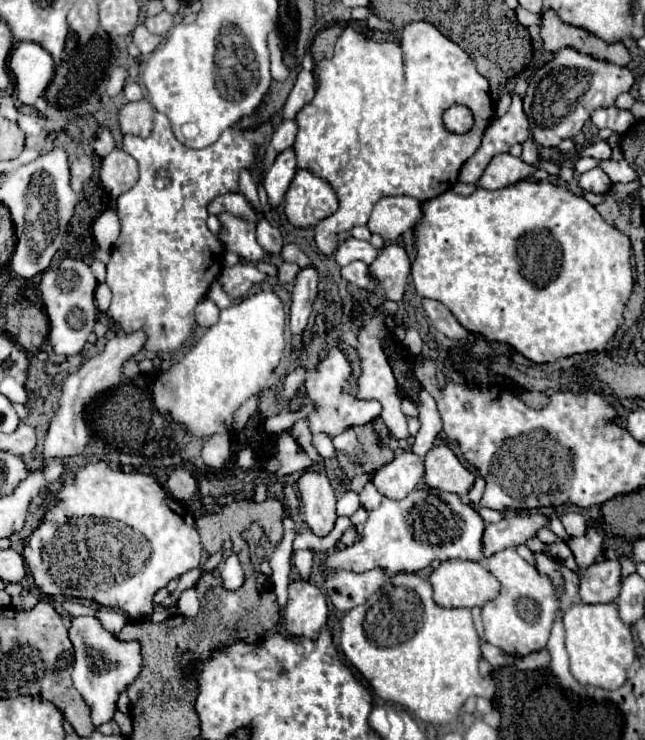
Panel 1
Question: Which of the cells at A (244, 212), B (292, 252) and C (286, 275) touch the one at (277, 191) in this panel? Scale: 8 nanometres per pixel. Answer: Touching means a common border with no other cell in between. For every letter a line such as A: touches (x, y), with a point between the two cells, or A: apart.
A: apart
B: apart
C: apart

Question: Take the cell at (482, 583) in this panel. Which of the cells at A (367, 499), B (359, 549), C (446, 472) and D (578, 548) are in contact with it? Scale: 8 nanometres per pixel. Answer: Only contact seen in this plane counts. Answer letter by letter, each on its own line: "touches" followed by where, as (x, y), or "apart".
A: apart
B: touches (463, 559)
C: apart
D: apart

